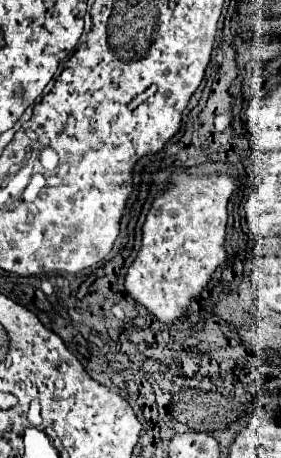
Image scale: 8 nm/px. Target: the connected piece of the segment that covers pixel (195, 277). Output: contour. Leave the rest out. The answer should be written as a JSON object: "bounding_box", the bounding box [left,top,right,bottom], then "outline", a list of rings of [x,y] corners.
{"bounding_box":[125,173,235,323],"outline":[[[177,173],[173,175],[173,179],[175,181],[165,189],[165,193],[157,197],[155,203],[151,205],[151,211],[143,225],[141,251],[125,279],[127,293],[135,301],[145,305],[149,313],[163,323],[173,323],[181,319],[187,313],[189,301],[205,289],[215,269],[225,263],[227,253],[223,249],[223,243],[225,243],[225,225],[227,225],[227,201],[235,189],[235,183],[229,175],[211,175],[209,179],[205,179],[187,173]]]}

